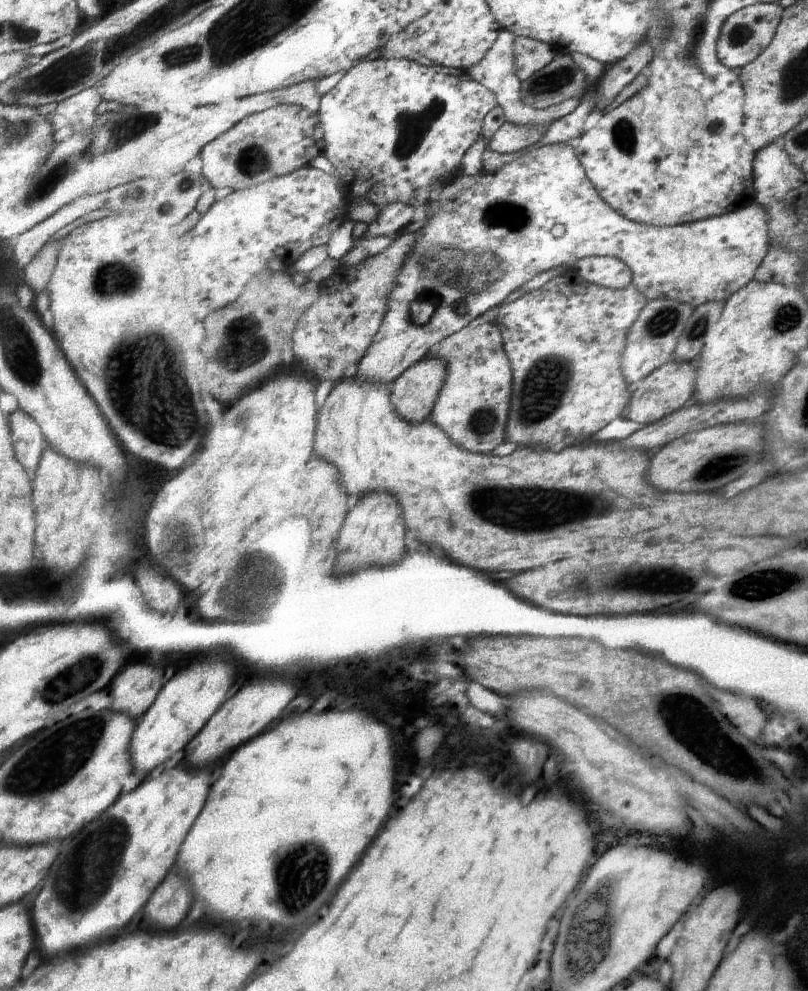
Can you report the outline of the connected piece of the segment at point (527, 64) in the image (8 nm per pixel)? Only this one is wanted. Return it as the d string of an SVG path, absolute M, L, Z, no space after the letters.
M515 37L514 46L514 64L521 81L544 68L556 56L549 44L528 37Z

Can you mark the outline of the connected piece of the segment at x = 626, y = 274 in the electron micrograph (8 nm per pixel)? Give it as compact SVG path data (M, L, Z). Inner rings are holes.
M584 257L575 262L574 269L580 278L612 290L628 286L633 277L630 267L614 257Z

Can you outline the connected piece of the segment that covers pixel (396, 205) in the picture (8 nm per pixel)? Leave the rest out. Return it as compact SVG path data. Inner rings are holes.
M389 202L380 206L376 218L368 225L367 233L371 237L393 237L401 229L410 228L411 220L416 216L414 205L403 202Z

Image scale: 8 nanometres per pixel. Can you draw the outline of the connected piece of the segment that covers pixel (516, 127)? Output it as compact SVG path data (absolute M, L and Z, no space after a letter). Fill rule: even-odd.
M505 121L491 136L487 146L490 150L500 152L500 154L520 152L520 150L540 142L546 132L548 132L551 124L550 121L546 121L543 125L529 124L524 126L521 124L510 124Z

